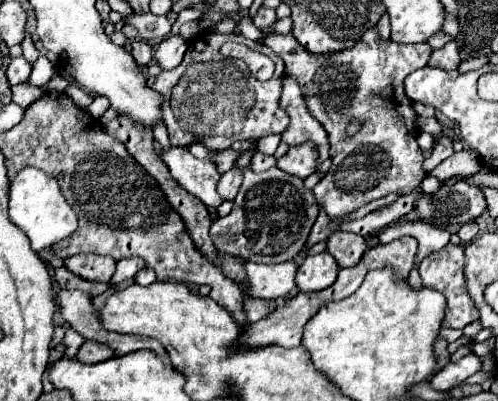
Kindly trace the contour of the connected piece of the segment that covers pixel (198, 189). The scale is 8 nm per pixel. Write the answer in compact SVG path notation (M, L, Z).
M186 147L162 149L162 161L168 165L176 183L186 189L190 195L198 197L206 207L216 209L222 199L216 191L220 173L212 161L204 161L186 151Z

